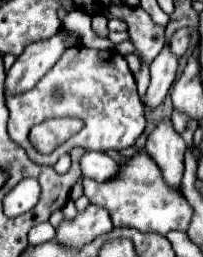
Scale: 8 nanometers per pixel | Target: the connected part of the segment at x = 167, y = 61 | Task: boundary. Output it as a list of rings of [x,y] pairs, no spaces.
[[[166,42],[162,54],[158,54],[154,58],[154,62],[150,64],[150,86],[146,92],[146,104],[150,108],[156,108],[164,96],[168,94],[168,90],[172,88],[174,80],[176,80],[176,70],[178,70],[178,56],[172,54],[170,50],[170,42]]]

